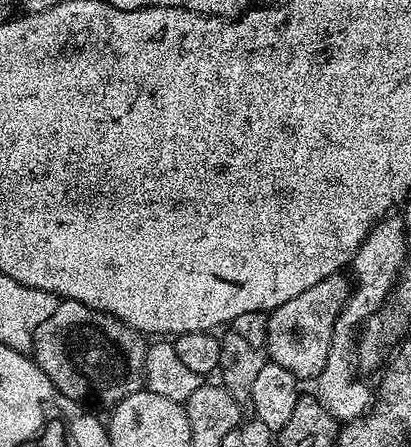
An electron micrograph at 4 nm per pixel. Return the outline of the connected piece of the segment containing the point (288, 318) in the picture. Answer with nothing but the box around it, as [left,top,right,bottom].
[265,274,351,382]

